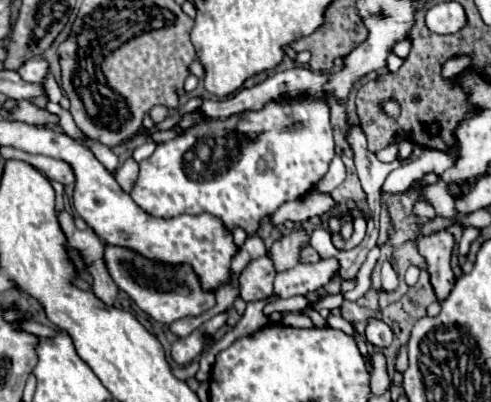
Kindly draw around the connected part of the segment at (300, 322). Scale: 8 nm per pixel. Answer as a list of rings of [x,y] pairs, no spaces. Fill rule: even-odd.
[[[284,313],[282,323],[290,325],[290,327],[310,327],[312,325],[312,321],[302,313]]]

